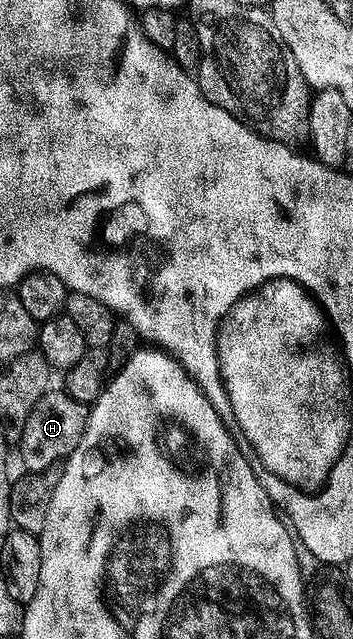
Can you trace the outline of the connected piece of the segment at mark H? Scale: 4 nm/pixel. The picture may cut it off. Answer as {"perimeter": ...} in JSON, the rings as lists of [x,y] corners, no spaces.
{"perimeter":[[[50,388],[45,395],[31,408],[31,416],[20,423],[21,430],[21,462],[29,472],[46,470],[58,465],[68,458],[69,453],[83,440],[83,432],[87,428],[90,407],[73,398],[63,388]]]}

